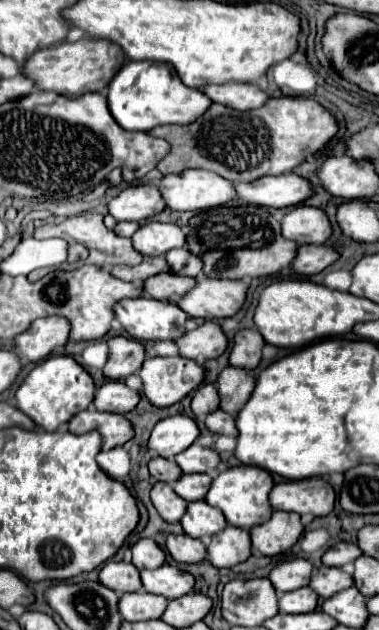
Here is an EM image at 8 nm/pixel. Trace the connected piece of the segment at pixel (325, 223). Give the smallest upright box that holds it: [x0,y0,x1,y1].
[281,205,331,245]

